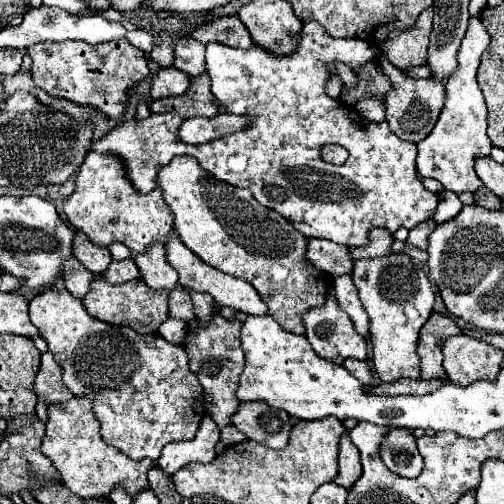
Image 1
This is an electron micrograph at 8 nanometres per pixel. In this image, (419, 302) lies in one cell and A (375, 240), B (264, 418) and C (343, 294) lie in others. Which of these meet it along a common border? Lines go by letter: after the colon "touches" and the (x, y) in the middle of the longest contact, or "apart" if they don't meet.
A: touches (372, 257)
B: apart
C: touches (361, 302)

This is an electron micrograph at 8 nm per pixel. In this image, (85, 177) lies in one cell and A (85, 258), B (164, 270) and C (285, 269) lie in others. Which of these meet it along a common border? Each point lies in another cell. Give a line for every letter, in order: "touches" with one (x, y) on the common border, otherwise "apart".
A: touches (91, 240)
B: touches (148, 247)
C: touches (167, 206)

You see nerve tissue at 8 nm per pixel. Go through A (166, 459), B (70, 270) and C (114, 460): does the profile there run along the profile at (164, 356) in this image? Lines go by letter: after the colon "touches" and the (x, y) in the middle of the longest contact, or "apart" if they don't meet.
A: touches (181, 440)
B: touches (70, 293)
C: touches (105, 439)

